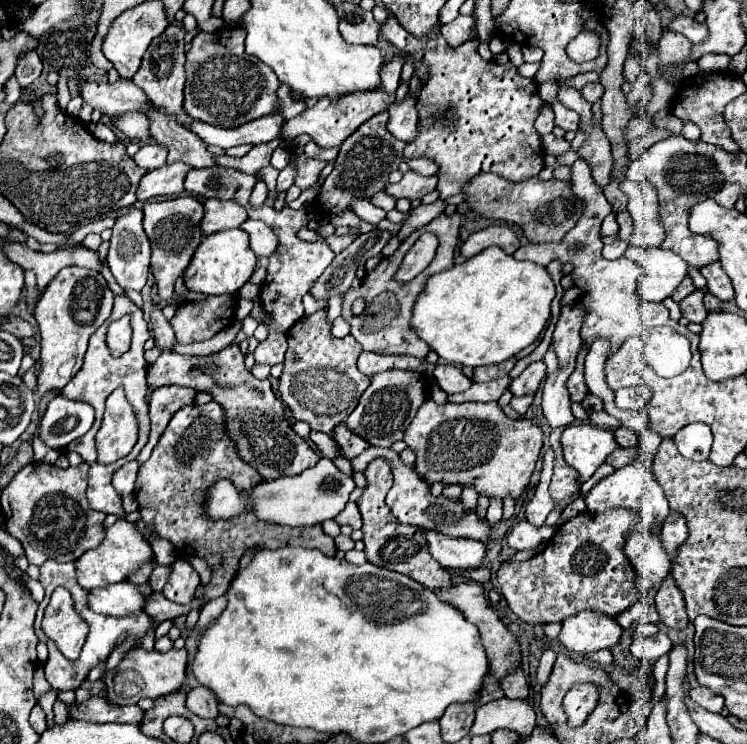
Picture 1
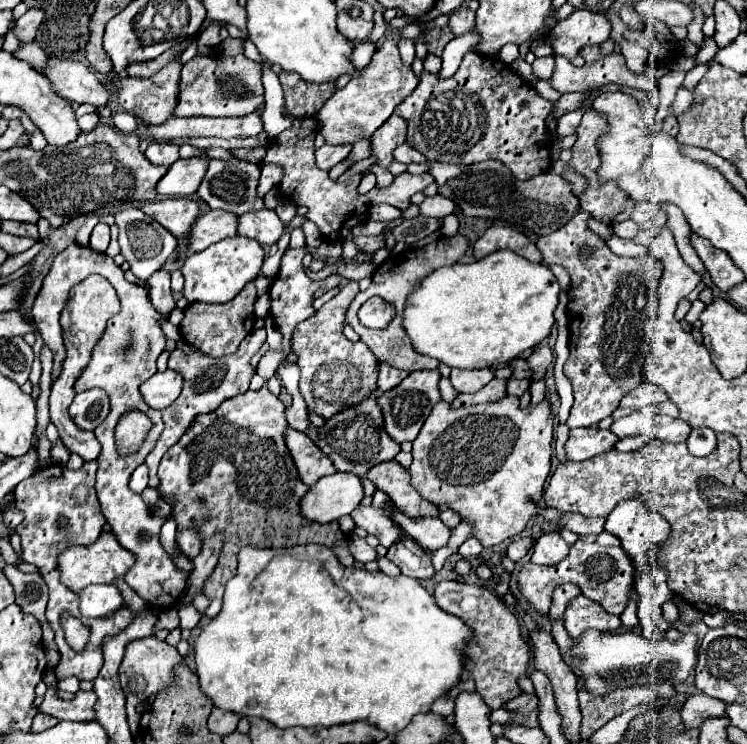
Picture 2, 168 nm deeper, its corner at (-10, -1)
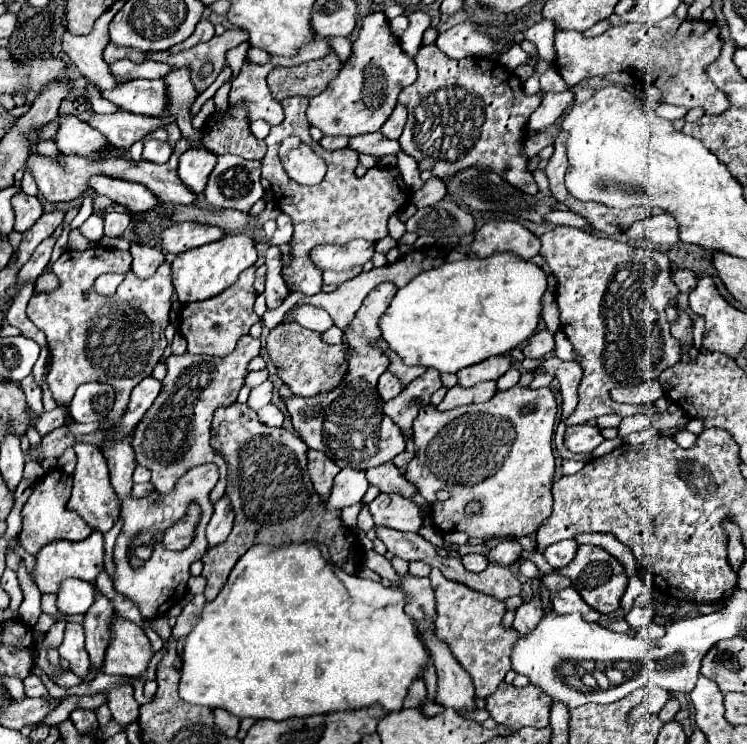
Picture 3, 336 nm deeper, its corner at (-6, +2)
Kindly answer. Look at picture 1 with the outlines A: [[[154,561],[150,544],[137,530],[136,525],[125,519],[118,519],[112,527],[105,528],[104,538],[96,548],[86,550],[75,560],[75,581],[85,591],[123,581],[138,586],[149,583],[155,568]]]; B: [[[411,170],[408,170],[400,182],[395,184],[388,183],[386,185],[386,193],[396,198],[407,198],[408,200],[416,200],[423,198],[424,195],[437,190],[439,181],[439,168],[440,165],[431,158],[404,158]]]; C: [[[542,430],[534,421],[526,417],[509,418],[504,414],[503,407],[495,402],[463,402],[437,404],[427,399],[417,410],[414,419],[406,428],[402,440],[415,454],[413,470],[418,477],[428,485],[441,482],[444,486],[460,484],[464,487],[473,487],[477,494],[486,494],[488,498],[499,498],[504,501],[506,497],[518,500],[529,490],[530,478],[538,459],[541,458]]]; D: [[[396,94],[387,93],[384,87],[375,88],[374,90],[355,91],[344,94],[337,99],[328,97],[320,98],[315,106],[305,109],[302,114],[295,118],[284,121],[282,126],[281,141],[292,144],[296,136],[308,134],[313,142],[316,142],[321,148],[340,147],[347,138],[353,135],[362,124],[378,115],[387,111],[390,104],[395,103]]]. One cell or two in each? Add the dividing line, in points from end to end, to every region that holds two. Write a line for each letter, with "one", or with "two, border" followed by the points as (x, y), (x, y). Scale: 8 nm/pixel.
A: two, border (153, 559), (144, 561), (125, 578), (126, 580)
B: two, border (411, 170), (413, 169), (421, 175), (437, 176)
C: one
D: one

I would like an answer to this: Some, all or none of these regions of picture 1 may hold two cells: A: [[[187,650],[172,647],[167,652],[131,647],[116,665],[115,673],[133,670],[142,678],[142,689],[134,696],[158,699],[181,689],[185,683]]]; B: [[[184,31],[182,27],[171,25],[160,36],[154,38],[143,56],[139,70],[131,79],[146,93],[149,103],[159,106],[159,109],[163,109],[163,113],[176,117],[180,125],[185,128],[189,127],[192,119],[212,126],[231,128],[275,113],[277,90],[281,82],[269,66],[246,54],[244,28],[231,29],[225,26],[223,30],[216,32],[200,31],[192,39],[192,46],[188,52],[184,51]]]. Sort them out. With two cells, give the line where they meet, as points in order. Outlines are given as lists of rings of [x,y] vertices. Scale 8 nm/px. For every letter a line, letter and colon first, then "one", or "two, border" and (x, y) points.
A: one
B: two, border (186, 52), (184, 54), (186, 76), (182, 91), (182, 109), (191, 119)

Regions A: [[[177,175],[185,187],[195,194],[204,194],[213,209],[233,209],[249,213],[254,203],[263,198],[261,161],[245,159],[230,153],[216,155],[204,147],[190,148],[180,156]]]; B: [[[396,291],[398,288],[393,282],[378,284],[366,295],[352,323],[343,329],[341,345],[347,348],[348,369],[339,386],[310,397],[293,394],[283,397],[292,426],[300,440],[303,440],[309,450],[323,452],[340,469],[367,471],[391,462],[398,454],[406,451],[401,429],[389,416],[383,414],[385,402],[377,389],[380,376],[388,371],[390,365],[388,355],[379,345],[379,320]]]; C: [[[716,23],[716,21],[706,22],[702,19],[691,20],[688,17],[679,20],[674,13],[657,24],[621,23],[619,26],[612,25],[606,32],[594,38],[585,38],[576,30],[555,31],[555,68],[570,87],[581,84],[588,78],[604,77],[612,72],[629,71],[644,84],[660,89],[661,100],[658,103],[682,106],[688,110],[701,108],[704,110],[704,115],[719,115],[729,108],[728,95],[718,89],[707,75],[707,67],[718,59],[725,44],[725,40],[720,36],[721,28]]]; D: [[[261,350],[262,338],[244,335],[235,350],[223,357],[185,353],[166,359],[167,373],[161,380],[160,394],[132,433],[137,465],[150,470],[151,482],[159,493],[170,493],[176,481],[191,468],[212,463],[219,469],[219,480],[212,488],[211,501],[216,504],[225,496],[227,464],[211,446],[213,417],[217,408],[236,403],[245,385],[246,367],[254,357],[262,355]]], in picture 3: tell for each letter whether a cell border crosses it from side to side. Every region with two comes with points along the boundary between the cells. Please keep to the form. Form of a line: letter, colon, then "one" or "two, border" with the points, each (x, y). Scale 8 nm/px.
A: two, border (218, 156), (209, 174), (203, 193)
B: one
C: one
D: one

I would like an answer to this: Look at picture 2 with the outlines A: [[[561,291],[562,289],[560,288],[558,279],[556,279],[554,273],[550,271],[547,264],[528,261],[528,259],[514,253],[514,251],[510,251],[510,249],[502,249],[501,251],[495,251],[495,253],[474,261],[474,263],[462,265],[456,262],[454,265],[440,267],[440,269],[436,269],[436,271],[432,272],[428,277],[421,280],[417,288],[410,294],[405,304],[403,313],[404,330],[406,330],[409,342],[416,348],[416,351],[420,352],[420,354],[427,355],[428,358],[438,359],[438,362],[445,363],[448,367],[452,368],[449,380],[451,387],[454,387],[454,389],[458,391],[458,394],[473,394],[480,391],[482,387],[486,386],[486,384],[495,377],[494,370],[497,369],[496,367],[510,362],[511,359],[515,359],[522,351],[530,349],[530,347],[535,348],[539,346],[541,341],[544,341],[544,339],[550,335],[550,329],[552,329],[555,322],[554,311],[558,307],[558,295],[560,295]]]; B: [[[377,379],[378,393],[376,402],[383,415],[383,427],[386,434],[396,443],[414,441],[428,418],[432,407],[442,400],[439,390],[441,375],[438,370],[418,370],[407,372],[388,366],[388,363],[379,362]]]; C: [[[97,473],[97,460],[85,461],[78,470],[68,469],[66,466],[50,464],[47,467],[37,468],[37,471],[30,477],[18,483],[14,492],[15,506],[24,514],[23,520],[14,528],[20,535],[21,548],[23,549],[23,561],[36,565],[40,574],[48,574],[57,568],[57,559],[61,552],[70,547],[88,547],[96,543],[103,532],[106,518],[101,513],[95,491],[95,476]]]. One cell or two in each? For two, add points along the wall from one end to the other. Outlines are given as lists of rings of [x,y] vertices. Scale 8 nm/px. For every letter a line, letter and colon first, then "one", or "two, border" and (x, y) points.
A: two, border (452, 368), (474, 369), (486, 367), (493, 371)
B: two, border (409, 372), (390, 389), (378, 392)
C: one

